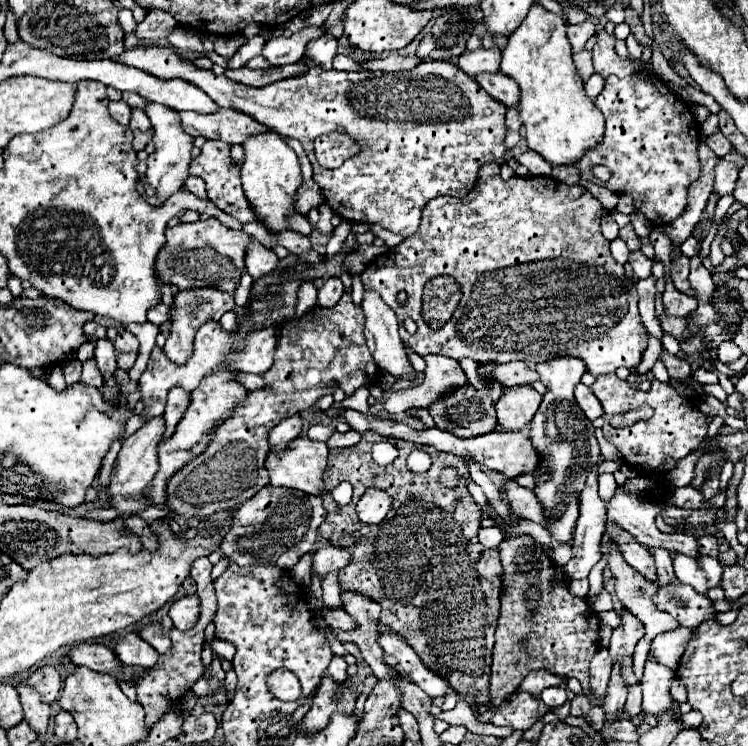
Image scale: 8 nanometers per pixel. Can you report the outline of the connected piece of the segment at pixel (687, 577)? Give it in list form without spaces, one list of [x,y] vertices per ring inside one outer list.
[[[675,556],[673,558],[675,576],[683,582],[693,586],[699,594],[707,594],[707,590],[719,586],[721,580],[721,566],[711,556],[701,556],[701,560],[689,560],[689,556]]]

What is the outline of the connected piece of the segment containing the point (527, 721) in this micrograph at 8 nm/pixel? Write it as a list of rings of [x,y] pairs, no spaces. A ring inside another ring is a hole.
[[[515,692],[509,696],[507,704],[499,706],[491,722],[497,726],[511,726],[514,730],[527,730],[537,722],[539,704],[541,700],[535,696],[527,692]]]

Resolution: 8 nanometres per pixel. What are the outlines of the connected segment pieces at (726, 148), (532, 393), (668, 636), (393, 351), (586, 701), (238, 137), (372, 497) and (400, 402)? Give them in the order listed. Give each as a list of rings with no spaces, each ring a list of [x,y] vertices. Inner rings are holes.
[[[719,132],[719,134],[715,134],[715,136],[709,136],[707,140],[705,140],[705,144],[709,146],[709,150],[713,150],[717,156],[727,156],[729,152],[731,152],[731,144],[729,144],[729,140]]]
[[[513,386],[495,404],[497,420],[503,430],[523,430],[541,404],[541,394],[531,386]]]
[[[683,626],[673,630],[673,632],[665,632],[653,640],[649,654],[659,664],[663,664],[667,668],[677,668],[679,658],[685,650],[685,644],[689,642],[689,636],[691,636],[691,630],[683,628]]]
[[[365,292],[363,294],[363,312],[365,312],[365,338],[367,338],[367,346],[369,346],[369,352],[373,354],[375,362],[379,364],[381,370],[385,370],[387,374],[395,376],[397,380],[409,380],[413,382],[417,378],[417,372],[415,368],[411,366],[409,358],[407,358],[407,348],[403,344],[403,340],[399,338],[399,332],[397,332],[397,318],[395,318],[395,312],[381,300],[381,296],[377,296],[377,292]]]
[[[577,694],[573,700],[571,700],[571,716],[579,716],[579,718],[587,718],[587,712],[593,708],[595,704],[591,702],[591,698],[587,698],[587,694]]]
[[[219,108],[213,114],[179,112],[179,118],[187,134],[203,136],[203,138],[217,138],[227,144],[241,144],[245,136],[265,130],[265,126],[253,120],[251,116],[239,110],[231,110],[231,108]]]
[[[369,488],[369,490],[361,496],[361,500],[359,500],[359,504],[357,504],[357,516],[359,516],[361,522],[377,524],[377,522],[381,522],[381,520],[385,518],[385,514],[387,514],[387,510],[389,510],[389,504],[391,504],[389,494],[385,494],[383,490],[373,490],[373,488]]]
[[[429,354],[425,356],[425,362],[427,362],[427,368],[425,368],[423,382],[413,388],[391,392],[385,398],[387,412],[399,414],[409,408],[429,408],[431,404],[443,400],[453,390],[469,386],[469,380],[457,360]]]

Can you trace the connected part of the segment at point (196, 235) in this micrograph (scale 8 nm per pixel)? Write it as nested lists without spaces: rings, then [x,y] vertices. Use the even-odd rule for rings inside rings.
[[[217,218],[177,224],[167,228],[167,242],[157,256],[157,276],[165,284],[175,284],[181,290],[185,288],[215,288],[221,292],[233,294],[239,284],[241,274],[245,272],[245,250],[251,244],[251,236],[243,230],[225,228]]]

